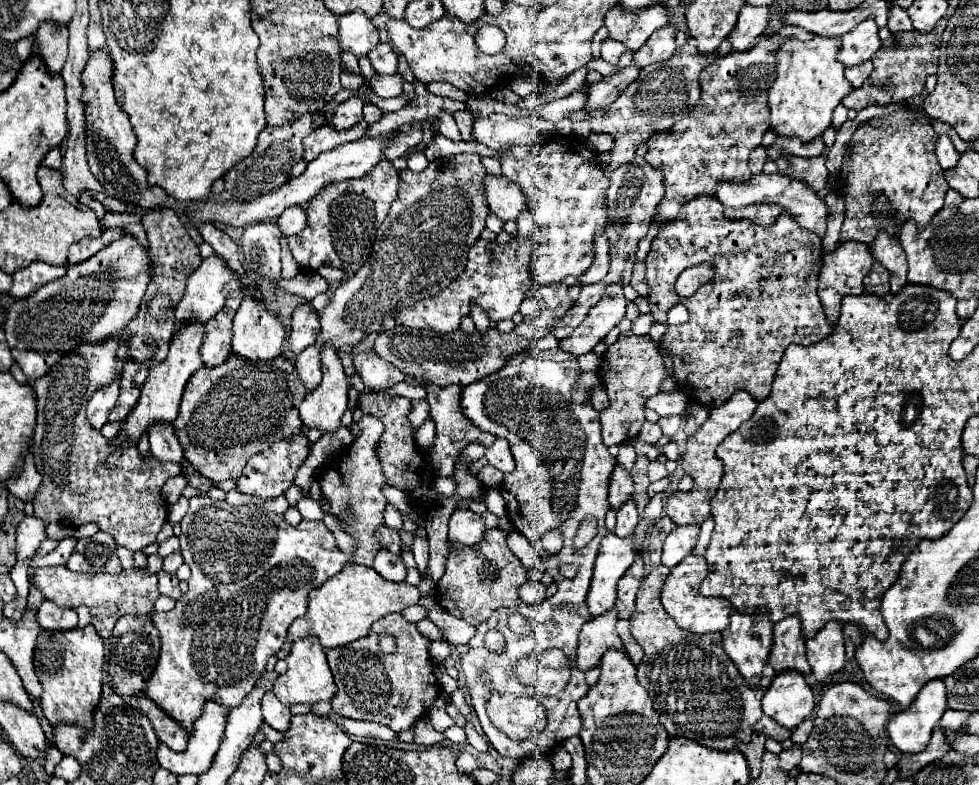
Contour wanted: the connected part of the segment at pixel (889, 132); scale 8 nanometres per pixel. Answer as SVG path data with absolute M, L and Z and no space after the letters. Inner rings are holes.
M901 108L893 114L881 116L881 118L873 118L869 122L863 122L857 132L853 134L853 138L847 142L845 146L845 156L843 156L843 166L839 172L839 194L845 200L845 222L839 234L839 242L847 242L847 240L855 240L855 242L863 242L865 246L871 246L871 242L877 238L879 230L887 232L891 238L899 236L901 226L907 220L913 220L919 228L925 228L929 224L929 220L941 210L945 194L949 190L947 180L943 176L943 168L937 162L935 156L935 138L939 134L933 130L933 126L929 126L929 116L923 110L913 110L913 108ZM885 194L889 208L887 214L871 214L871 202L879 196Z

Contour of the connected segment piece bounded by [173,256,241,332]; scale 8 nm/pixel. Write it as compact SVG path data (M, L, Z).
M215 256L203 258L201 266L187 278L185 294L179 300L179 304L175 306L175 328L173 330L179 332L179 328L183 324L191 324L191 322L205 324L207 320L211 320L223 308L225 296L231 290L241 290L239 278L231 278L231 274L227 274L227 266L223 266L223 262L219 262Z

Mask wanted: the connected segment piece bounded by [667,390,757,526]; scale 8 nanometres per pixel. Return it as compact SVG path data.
M743 390L735 392L723 406L711 410L709 418L703 422L703 426L691 436L687 438L685 450L681 454L681 468L685 474L689 474L695 480L695 486L689 492L679 492L681 496L675 498L675 492L669 496L667 500L667 516L675 522L675 524L701 524L703 520L707 520L711 516L711 498L717 492L717 486L721 482L721 472L723 472L723 464L719 464L719 460L715 460L715 448L731 434L735 432L745 420L749 420L753 416L757 408L757 402L749 396L743 394Z

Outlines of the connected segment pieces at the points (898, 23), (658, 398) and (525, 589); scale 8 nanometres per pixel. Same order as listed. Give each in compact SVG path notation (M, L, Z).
M891 4L889 6L889 22L887 22L887 28L897 34L897 32L905 32L905 30L913 30L911 26L911 20L907 18L907 12L903 8L899 8L897 4Z
M681 390L671 392L671 394L663 394L661 392L661 394L651 396L645 406L655 410L660 416L680 415L687 406L687 396Z
M525 582L519 588L519 596L525 604L539 604L545 600L545 586L543 584L535 584L535 582Z

